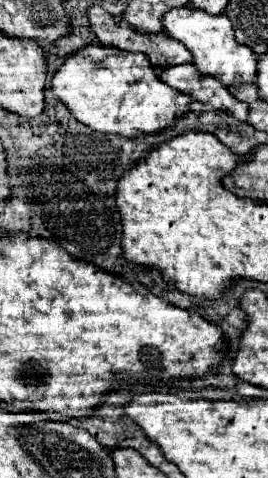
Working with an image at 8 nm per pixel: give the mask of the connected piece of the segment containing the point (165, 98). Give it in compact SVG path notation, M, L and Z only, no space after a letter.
M94 44L68 56L68 60L60 66L60 70L52 78L52 92L56 94L58 100L66 104L66 108L72 112L72 116L78 122L90 126L96 132L118 134L126 138L156 134L164 128L170 128L176 118L182 118L186 112L190 112L190 102L192 102L190 96L164 84L154 72L150 60L146 60L146 56L124 52L118 48L108 48L108 46L94 46Z

